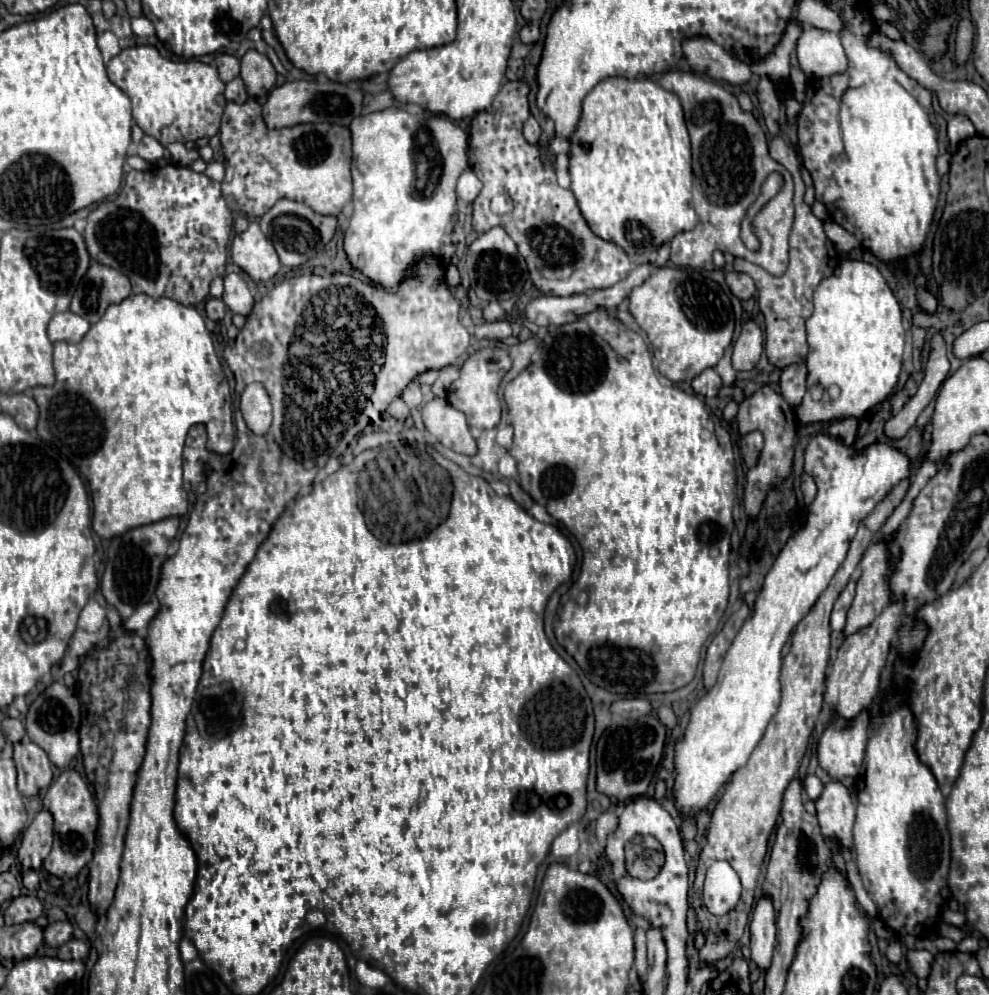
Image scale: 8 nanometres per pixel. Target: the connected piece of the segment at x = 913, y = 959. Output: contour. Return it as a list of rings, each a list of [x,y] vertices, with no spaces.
[[[912,950],[912,954],[906,954],[908,968],[918,978],[926,978],[930,974],[932,960],[934,960],[934,956],[930,952],[926,952],[926,950]]]

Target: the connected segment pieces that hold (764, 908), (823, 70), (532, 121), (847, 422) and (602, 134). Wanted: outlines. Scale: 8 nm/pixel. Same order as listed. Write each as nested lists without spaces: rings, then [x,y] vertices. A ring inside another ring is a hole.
[[[768,894],[760,896],[756,902],[756,908],[752,912],[750,922],[750,948],[752,948],[752,960],[760,968],[768,968],[772,962],[774,942],[776,942],[776,912],[772,906],[772,898]]]
[[[806,26],[798,38],[798,62],[804,74],[814,74],[816,78],[842,74],[848,68],[848,58],[842,50],[840,36],[836,32],[826,32],[814,26]]]
[[[530,116],[528,120],[526,120],[526,124],[524,124],[524,138],[530,142],[530,144],[536,144],[538,142],[538,138],[540,138],[540,124],[538,124],[538,120],[534,118],[534,116]]]
[[[846,418],[844,420],[835,420],[829,425],[828,433],[831,436],[837,437],[845,444],[852,445],[857,436],[859,422],[856,418]]]
[[[648,77],[642,80],[606,78],[596,84],[582,104],[582,118],[572,136],[572,152],[568,166],[578,206],[588,226],[604,240],[610,240],[626,250],[626,254],[646,254],[674,238],[678,232],[692,230],[698,222],[694,212],[696,202],[706,202],[706,196],[694,195],[692,185],[691,144],[680,100]]]

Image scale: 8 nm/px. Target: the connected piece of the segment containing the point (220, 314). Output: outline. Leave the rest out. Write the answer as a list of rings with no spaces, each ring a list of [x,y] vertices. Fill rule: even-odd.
[[[210,298],[210,300],[206,302],[206,314],[208,314],[210,320],[222,320],[222,318],[224,318],[224,312],[226,312],[226,306],[224,306],[222,300]]]

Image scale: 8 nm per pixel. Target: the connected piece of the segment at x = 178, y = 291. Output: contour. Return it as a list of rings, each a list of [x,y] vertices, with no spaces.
[[[170,164],[146,172],[130,170],[122,192],[112,200],[100,202],[88,214],[84,242],[92,260],[120,270],[132,282],[134,294],[172,298],[180,304],[194,306],[208,296],[210,282],[216,276],[224,276],[230,234],[232,212],[222,196],[220,182],[210,180],[206,174],[198,174],[192,168]]]

